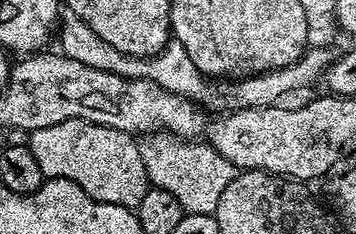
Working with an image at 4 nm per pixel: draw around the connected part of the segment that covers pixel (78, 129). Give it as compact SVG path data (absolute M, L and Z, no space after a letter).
M72 119L32 132L27 146L31 153L35 153L35 161L46 179L75 181L75 185L79 185L79 189L86 191L95 201L135 209L139 201L143 201L143 193L147 193L151 186L147 169L143 169L140 142L126 131Z

